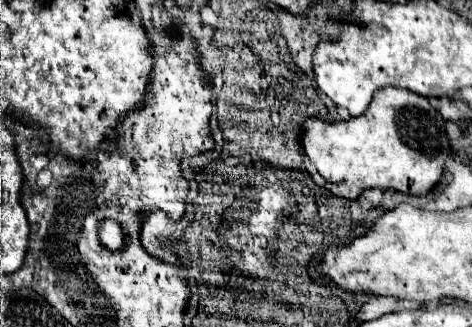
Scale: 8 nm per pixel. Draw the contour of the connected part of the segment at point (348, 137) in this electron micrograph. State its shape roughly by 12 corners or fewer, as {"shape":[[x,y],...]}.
{"shape":[[387,86],[363,116],[303,124],[335,196],[427,194],[451,156],[427,98]]}

